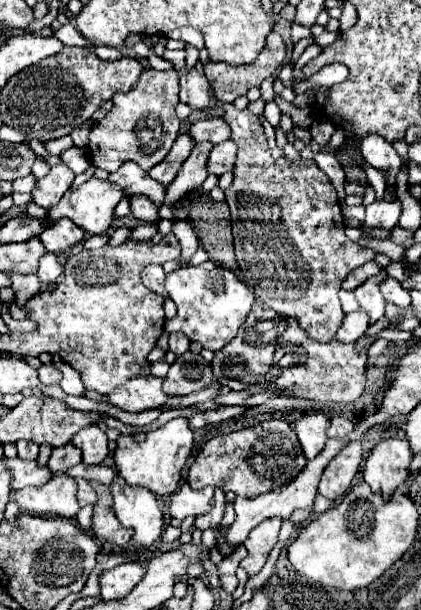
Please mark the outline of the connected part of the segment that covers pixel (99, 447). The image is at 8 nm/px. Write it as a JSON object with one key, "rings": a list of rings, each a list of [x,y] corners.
{"rings":[[[99,426],[83,428],[83,432],[77,432],[75,440],[71,440],[71,442],[77,448],[81,448],[85,464],[101,464],[109,454],[107,434]]]}

